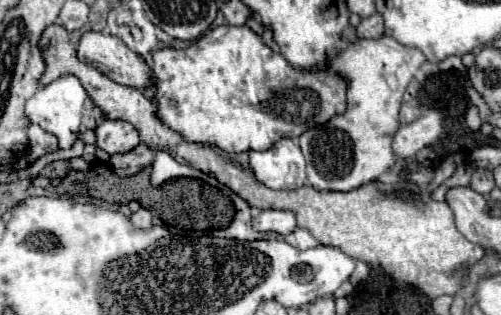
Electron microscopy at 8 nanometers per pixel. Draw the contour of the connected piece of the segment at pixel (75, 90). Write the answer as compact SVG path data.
M61 76L55 82L51 82L45 88L39 88L33 98L25 104L25 118L29 118L31 124L41 126L45 132L57 136L59 148L71 148L79 136L79 124L81 124L81 108L87 98L85 88L75 76Z

